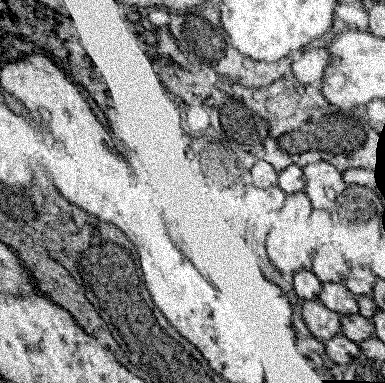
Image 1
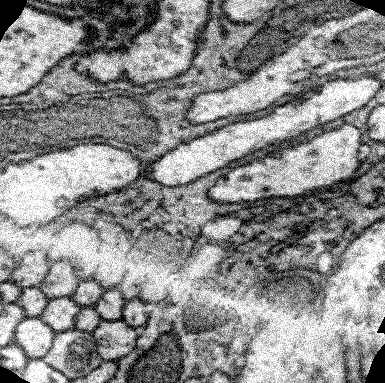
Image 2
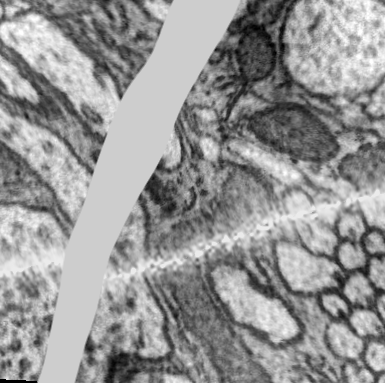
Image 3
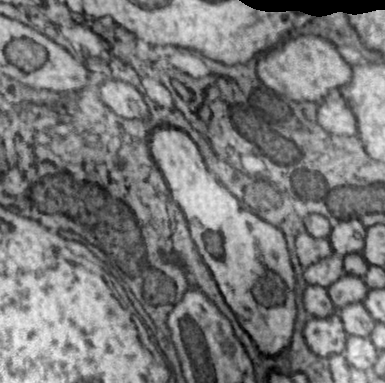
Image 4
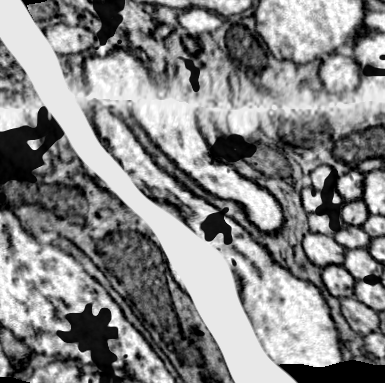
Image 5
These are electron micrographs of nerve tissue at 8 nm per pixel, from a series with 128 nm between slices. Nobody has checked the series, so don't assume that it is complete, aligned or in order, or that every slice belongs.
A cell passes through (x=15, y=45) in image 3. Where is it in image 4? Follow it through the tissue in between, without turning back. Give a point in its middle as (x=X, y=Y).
(x=255, y=277)

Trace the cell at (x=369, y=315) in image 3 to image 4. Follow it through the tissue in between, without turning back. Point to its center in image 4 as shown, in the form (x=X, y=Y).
(x=360, y=352)

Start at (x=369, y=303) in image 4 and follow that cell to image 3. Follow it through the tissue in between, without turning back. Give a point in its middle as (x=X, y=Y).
(x=383, y=275)

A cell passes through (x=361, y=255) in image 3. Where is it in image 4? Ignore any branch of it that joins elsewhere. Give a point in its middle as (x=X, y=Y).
(x=350, y=289)

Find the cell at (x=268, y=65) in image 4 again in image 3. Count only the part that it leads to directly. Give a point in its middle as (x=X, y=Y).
(x=335, y=40)

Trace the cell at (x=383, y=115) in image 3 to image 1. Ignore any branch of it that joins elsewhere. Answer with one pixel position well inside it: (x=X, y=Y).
(x=309, y=67)

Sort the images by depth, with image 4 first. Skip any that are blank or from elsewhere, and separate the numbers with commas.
4, 5, 1, 2, 3

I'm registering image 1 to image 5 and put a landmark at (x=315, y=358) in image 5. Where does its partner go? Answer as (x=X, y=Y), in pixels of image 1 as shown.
(x=249, y=382)

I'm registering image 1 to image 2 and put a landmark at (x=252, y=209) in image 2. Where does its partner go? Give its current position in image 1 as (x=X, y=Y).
(x=107, y=125)

